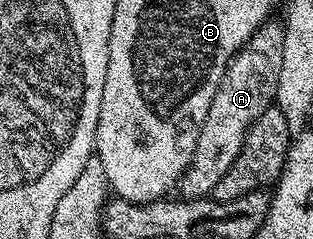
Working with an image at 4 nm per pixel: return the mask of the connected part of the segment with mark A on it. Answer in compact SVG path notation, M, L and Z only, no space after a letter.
M265 21L225 65L225 71L211 100L211 108L207 108L205 113L203 128L199 128L195 152L179 183L182 199L208 198L212 195L215 184L219 184L219 180L227 176L227 168L235 164L251 124L255 124L255 120L259 120L259 116L263 116L263 112L274 105L283 61L285 28L280 21L273 21Z

